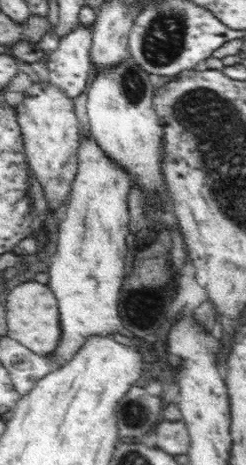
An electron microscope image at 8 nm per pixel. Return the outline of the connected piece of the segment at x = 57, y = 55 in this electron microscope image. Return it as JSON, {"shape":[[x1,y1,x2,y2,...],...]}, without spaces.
{"shape":[[79,24,76,31,60,38,57,49,46,55,48,81,72,99,78,97,89,83,93,27]]}

